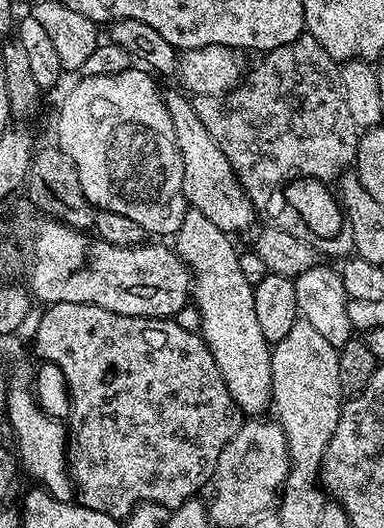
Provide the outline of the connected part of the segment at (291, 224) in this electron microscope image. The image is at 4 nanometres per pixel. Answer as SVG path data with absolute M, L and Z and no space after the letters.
M309 35L297 37L285 46L277 46L262 57L255 69L226 96L200 96L194 101L197 114L209 130L213 142L221 146L221 154L229 158L244 192L251 199L251 207L263 216L272 228L280 228L301 242L309 242L316 253L347 258L355 251L353 230L343 214L337 188L340 176L354 165L357 142L361 135L339 88L336 61Z

